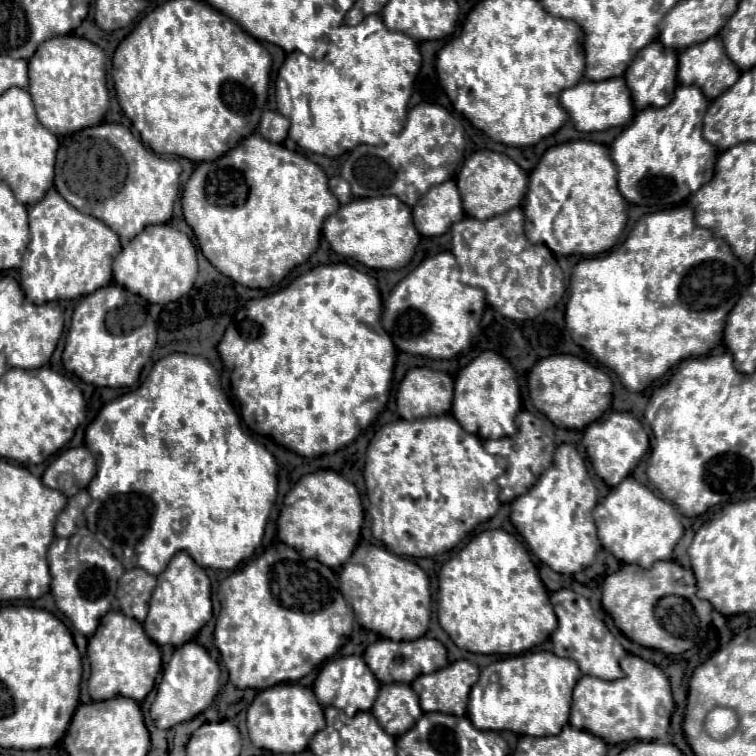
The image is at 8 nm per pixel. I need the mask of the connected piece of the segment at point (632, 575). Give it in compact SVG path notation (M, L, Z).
M657 561L651 569L639 569L639 565L621 565L621 569L609 575L603 583L603 609L613 617L617 629L621 629L633 643L639 643L649 649L657 649L669 655L683 653L695 645L695 637L701 631L707 631L711 623L711 603L699 599L697 581L693 571L687 571L675 561Z

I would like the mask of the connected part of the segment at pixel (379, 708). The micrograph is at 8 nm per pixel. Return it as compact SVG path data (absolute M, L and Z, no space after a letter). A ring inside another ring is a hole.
M407 683L381 685L371 713L375 715L379 725L393 737L401 737L423 715L419 697Z

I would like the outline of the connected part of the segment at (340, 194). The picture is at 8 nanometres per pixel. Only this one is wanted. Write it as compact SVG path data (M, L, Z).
M331 177L329 179L329 187L331 187L331 191L335 193L335 197L339 199L341 205L345 205L345 203L351 201L351 189L349 189L347 181L343 181L341 177Z

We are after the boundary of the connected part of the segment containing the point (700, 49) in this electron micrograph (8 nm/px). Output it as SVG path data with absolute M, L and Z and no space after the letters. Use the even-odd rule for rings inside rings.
M719 37L693 45L679 55L679 83L697 85L707 99L719 97L739 79L739 75L735 63L725 55Z

